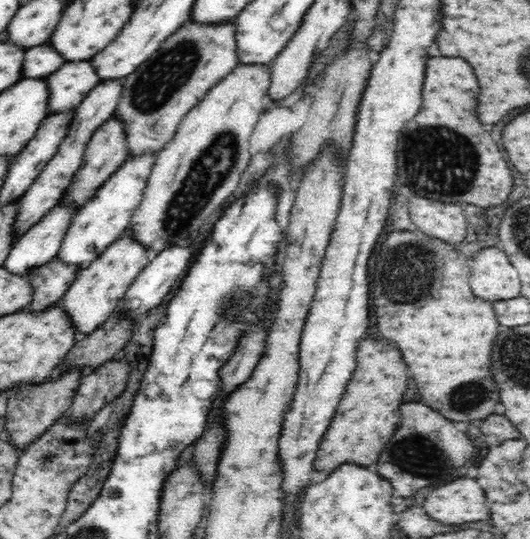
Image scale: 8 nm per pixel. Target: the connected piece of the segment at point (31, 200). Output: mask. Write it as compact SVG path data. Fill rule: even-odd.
M124 78L101 81L92 91L88 92L88 95L75 109L68 133L62 143L59 143L58 151L20 199L21 213L19 214L19 221L17 221L18 238L23 237L33 226L36 226L36 223L39 223L61 201L65 189L71 184L75 173L82 165L88 139L94 130L98 129L115 112L120 97L122 97L123 89Z

